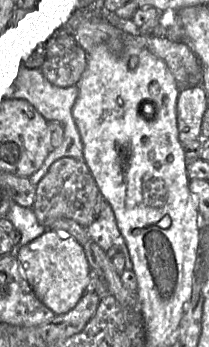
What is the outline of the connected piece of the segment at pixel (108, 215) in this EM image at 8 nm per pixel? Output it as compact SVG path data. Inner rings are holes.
M104 201L103 208L98 218L87 227L87 231L91 239L93 239L105 252L110 247L117 247L118 251L123 254L125 269L132 271L133 264L126 242L118 229L114 212L107 201Z

